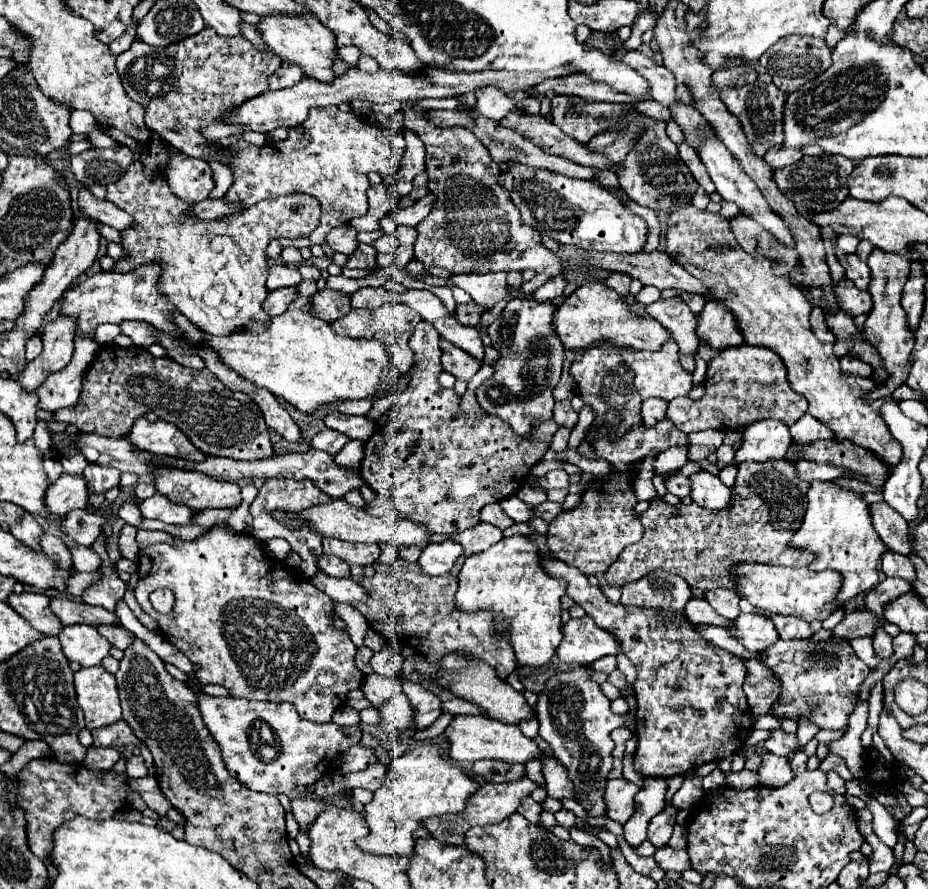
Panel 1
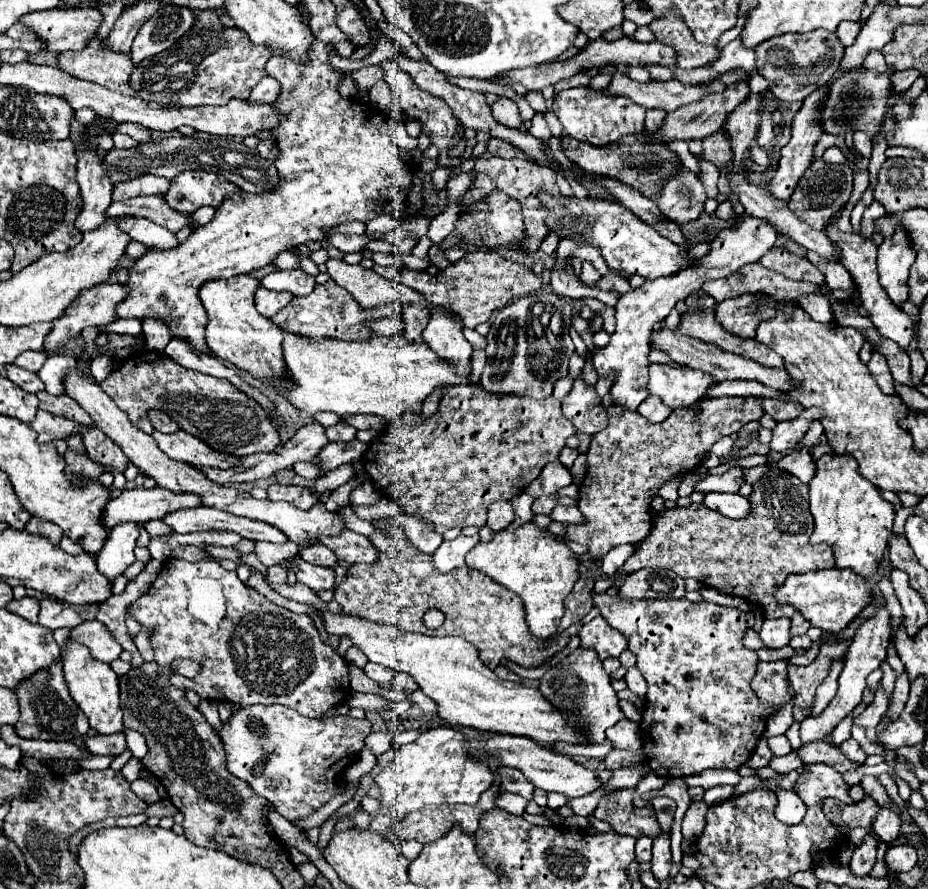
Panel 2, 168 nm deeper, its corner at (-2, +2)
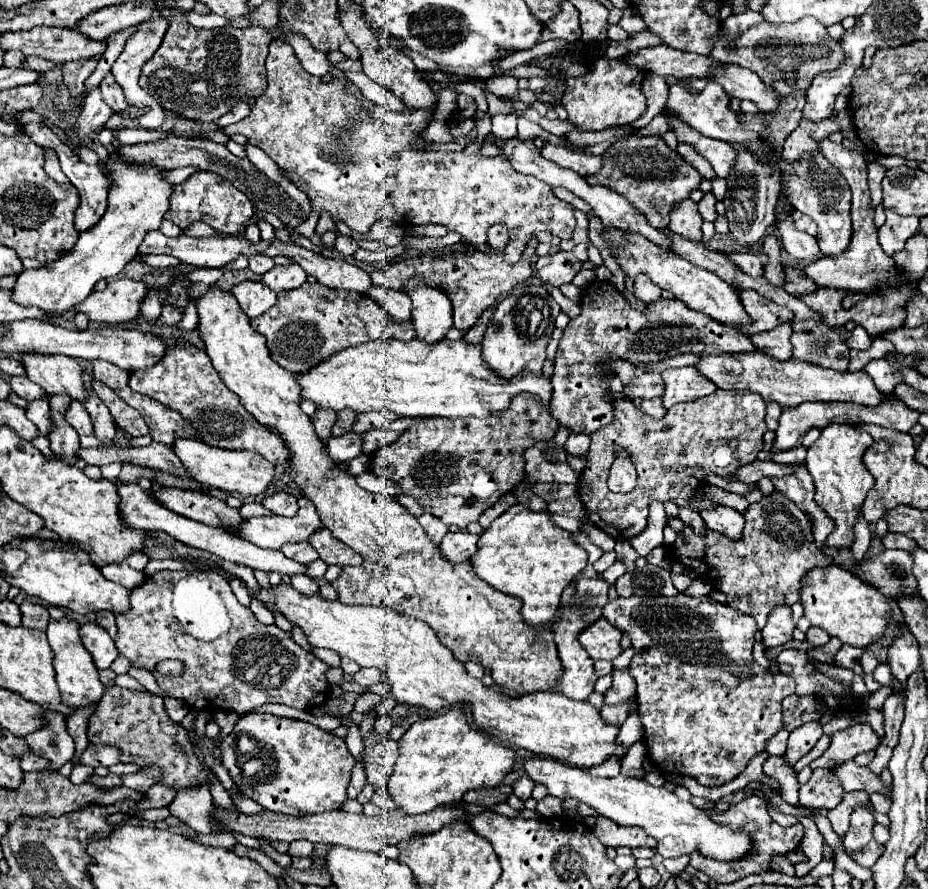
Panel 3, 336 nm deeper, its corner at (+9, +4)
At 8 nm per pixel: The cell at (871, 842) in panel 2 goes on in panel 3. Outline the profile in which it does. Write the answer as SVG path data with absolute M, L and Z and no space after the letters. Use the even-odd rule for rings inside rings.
M858 805L850 815L850 829L842 837L846 849L862 849L872 839L872 829L876 825L874 815L868 811L868 805Z

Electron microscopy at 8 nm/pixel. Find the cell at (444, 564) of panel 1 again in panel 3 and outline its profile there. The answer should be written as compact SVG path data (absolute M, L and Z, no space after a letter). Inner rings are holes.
M450 531L440 543L440 551L448 561L466 561L476 553L478 539L478 535L472 535L468 531Z

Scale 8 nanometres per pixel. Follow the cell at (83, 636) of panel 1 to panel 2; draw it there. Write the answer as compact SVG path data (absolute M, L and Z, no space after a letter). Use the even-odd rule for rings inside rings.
M85 621L77 627L73 627L69 639L85 645L91 651L91 657L97 661L103 661L103 663L111 663L123 651L121 645L115 643L115 639L107 631L107 627L103 627L103 623L99 623L99 621Z

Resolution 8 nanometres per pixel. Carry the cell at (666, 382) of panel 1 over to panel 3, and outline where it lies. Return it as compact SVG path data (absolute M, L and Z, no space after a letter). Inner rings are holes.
M696 367L666 369L662 373L662 377L666 381L666 391L662 395L666 409L670 409L676 403L696 401L698 397L706 397L718 389Z

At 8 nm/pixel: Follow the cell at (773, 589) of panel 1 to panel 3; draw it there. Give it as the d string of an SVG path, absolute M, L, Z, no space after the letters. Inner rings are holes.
M838 565L812 569L812 573L804 577L800 601L804 605L804 617L812 625L828 631L832 637L838 637L842 643L848 643L860 649L876 643L884 635L892 617L892 609L884 595L864 585L850 569L844 569Z

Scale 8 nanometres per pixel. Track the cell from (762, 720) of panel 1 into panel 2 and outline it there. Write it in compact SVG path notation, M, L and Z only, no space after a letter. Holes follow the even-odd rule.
M879 605L875 615L869 617L867 621L863 621L863 625L857 629L855 633L855 639L851 643L851 647L847 649L845 653L845 659L843 659L843 671L839 675L839 689L833 697L833 701L827 705L827 709L819 715L819 717L807 717L803 723L801 723L801 741L803 743L809 743L809 741L819 741L823 739L825 733L829 733L843 717L847 717L859 703L861 703L861 695L863 695L863 689L865 689L865 677L875 671L879 667L879 663L885 659L885 653L887 653L887 645L891 641L891 615L889 615L889 609L885 605Z

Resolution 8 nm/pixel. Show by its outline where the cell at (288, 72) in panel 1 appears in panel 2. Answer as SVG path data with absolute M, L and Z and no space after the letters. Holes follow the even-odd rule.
M267 75L257 83L257 87L253 89L249 99L251 101L259 101L259 103L271 103L271 101L275 101L279 97L279 93L281 93L279 81L275 77Z

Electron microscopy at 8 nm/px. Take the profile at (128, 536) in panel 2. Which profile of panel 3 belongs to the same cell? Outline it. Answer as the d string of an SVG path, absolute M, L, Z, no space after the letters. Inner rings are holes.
M120 483L118 485L118 493L122 497L120 501L120 515L126 521L126 525L136 527L136 529L154 529L154 531L164 531L168 533L172 539L208 551L220 559L232 561L232 563L242 563L248 565L252 569L262 569L262 571L278 571L282 575L296 575L296 573L304 573L306 567L284 557L280 551L272 551L272 549L260 549L258 545L252 545L240 537L234 537L222 529L216 527L208 527L208 525L200 525L188 517L180 517L176 513L172 513L170 509L166 509L164 505L160 505L154 497L152 491L144 491L142 487L138 487L138 483Z

